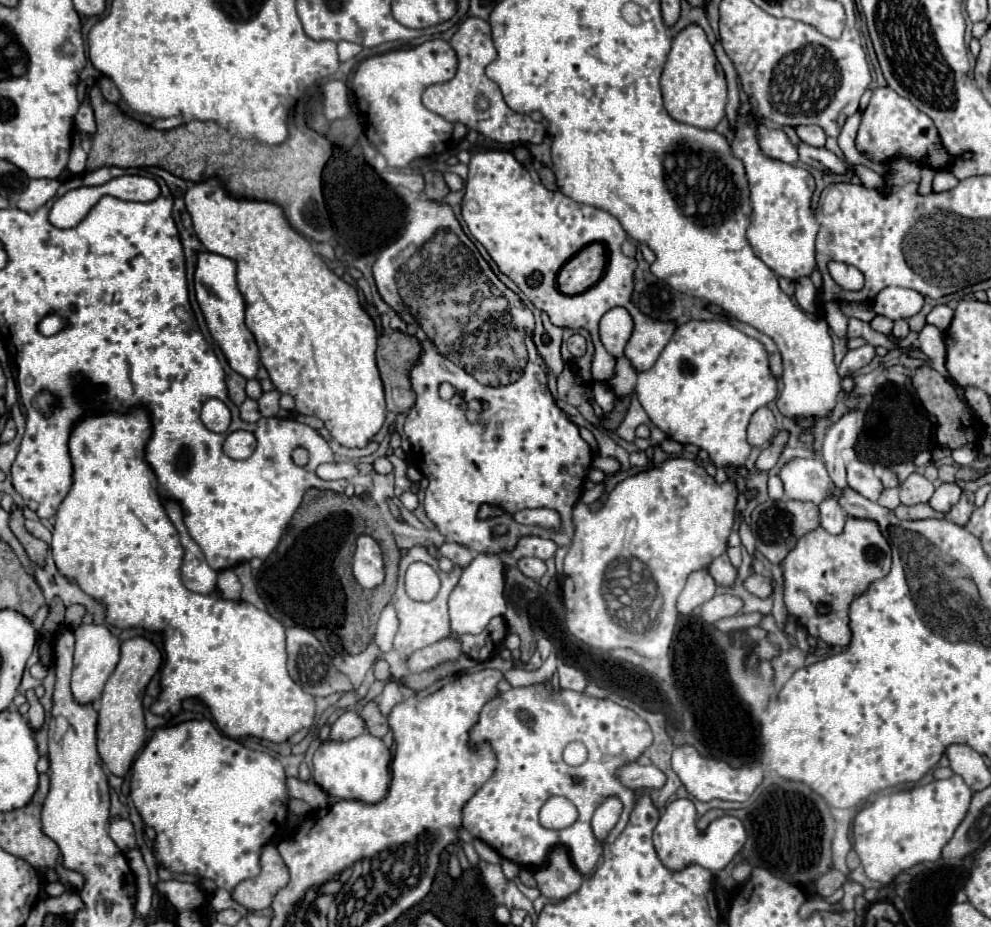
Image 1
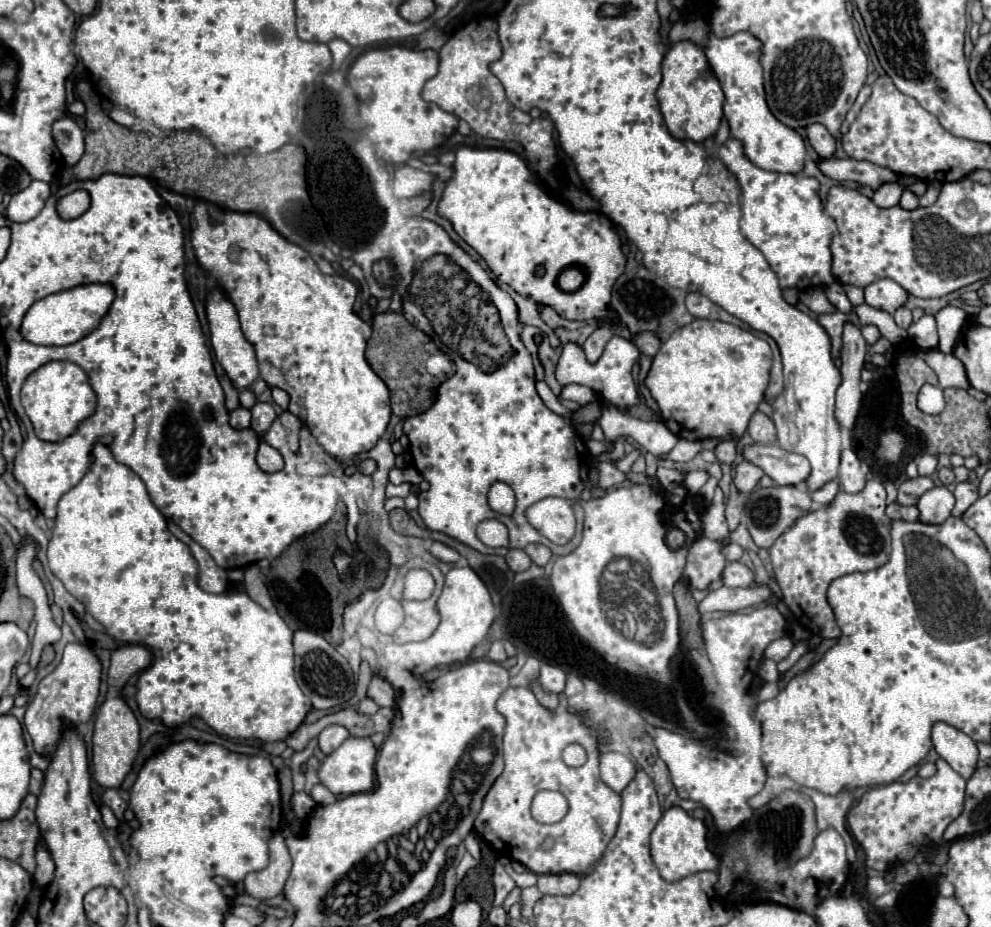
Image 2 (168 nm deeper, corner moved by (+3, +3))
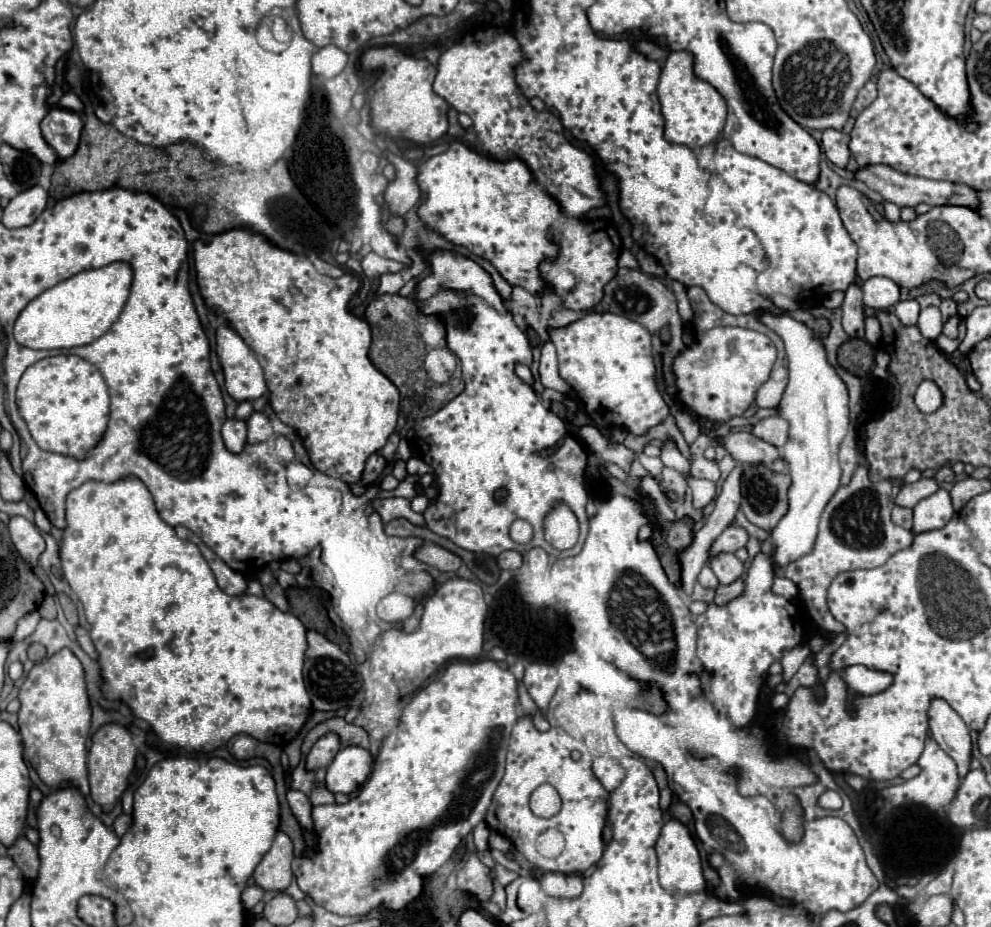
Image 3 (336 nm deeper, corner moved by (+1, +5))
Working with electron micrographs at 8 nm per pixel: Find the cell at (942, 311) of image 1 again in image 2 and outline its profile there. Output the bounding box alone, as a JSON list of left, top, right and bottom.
[934,306,968,354]

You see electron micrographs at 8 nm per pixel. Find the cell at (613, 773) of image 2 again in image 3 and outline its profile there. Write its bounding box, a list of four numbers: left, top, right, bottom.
[592,758,626,792]

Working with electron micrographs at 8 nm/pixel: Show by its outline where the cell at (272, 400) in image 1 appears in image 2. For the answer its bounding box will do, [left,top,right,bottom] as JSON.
[250,402,276,438]

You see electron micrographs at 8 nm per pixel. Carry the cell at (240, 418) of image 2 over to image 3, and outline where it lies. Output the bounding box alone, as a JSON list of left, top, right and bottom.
[222,418,246,452]

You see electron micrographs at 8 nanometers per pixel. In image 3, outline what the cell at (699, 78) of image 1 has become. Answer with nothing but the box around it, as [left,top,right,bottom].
[658,50,726,148]

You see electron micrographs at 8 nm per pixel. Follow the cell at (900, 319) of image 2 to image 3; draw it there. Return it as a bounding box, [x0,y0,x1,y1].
[894,300,920,326]

